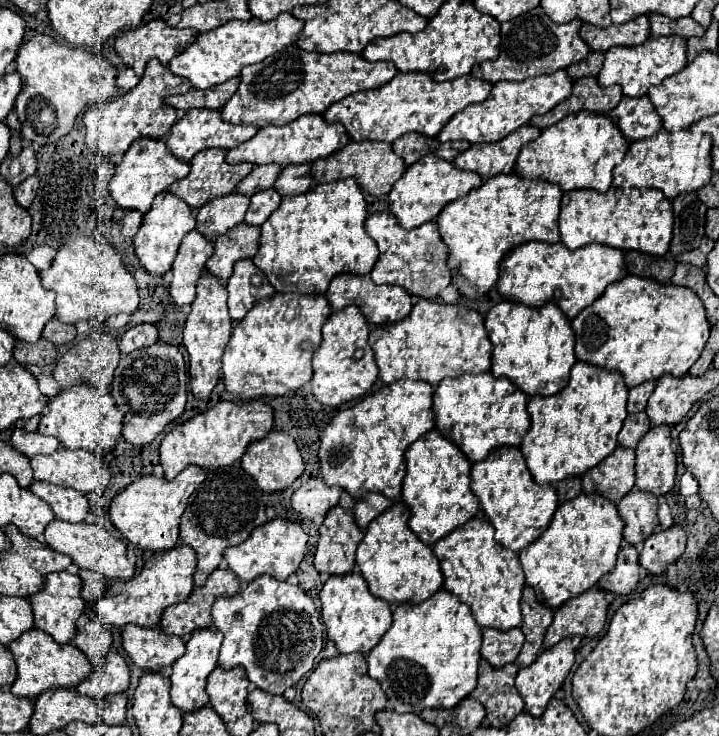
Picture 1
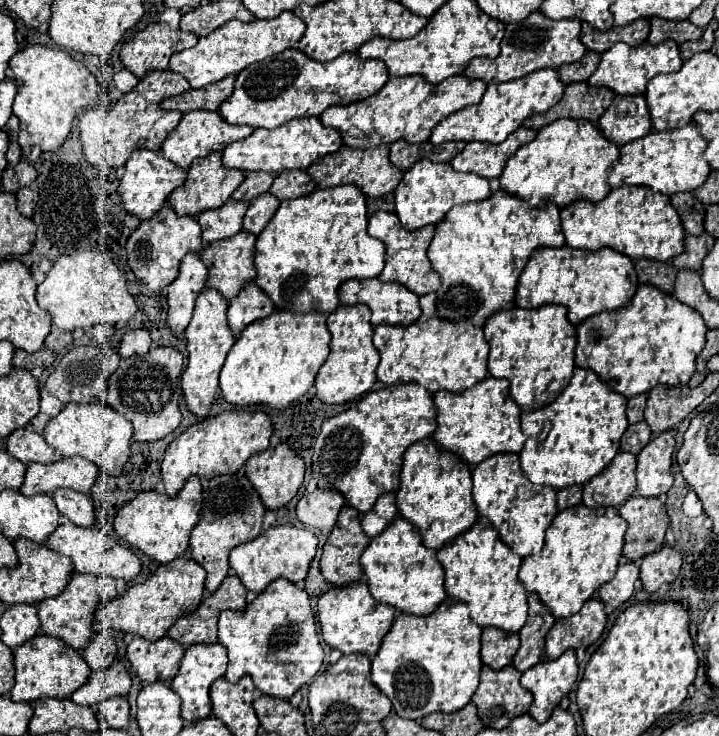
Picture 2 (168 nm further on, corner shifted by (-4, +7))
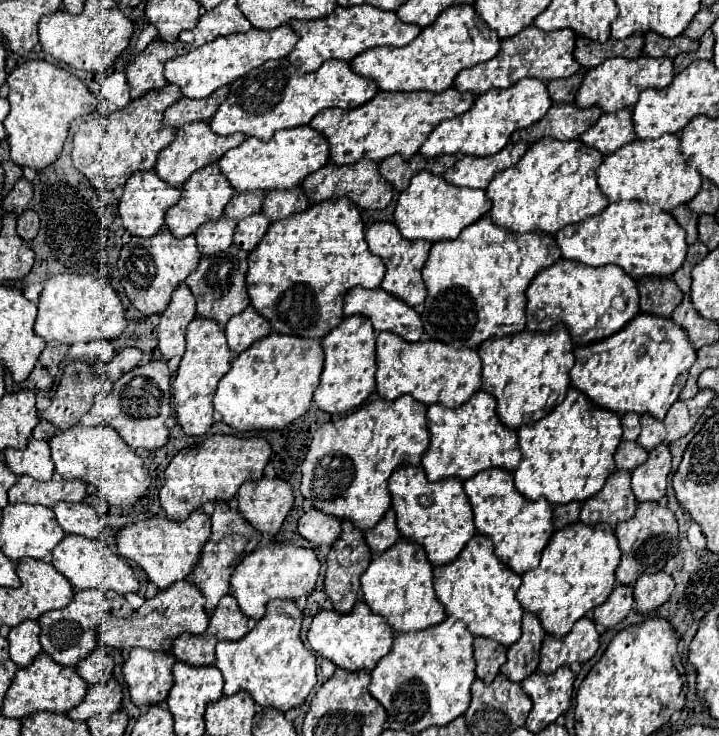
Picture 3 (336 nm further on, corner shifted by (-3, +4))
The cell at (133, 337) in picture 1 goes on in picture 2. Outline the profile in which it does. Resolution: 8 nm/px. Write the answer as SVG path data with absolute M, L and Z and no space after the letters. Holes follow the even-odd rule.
M137 328L125 332L125 336L119 342L119 354L121 358L129 358L133 354L145 354L151 348L151 332L147 328Z

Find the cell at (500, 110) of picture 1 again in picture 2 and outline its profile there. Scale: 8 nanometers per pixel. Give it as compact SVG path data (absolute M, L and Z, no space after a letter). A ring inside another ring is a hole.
M553 68L537 70L537 72L531 72L529 76L523 76L523 78L505 82L505 84L489 84L487 92L483 94L479 104L463 108L455 114L447 116L445 120L441 120L433 128L433 134L429 140L433 144L443 144L449 140L465 140L465 142L479 140L479 142L499 144L511 132L515 132L527 116L543 114L551 106L555 106L563 96L563 88L565 88L565 84L561 84L561 78L557 76L557 70L553 70Z

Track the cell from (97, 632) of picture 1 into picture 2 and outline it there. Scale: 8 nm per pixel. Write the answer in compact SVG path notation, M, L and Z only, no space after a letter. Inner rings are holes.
M99 632L99 634L93 634L89 646L83 650L83 658L87 660L93 672L99 672L111 664L111 660L115 658L115 652L117 652L115 638L109 636L107 632Z

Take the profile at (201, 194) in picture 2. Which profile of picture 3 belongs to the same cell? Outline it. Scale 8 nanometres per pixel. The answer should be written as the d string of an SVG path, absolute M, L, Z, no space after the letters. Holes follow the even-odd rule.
M216 163L206 165L202 171L196 171L196 173L184 183L180 201L166 211L166 227L168 227L168 231L172 231L172 235L176 235L176 237L194 235L194 231L196 231L202 223L216 221L216 219L222 217L224 207L226 207L226 203L232 199L232 195L234 195L232 185L224 179L224 175L220 173L218 165L216 165Z

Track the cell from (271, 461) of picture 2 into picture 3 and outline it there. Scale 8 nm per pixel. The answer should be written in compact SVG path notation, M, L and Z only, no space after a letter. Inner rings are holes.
M258 479L248 481L238 491L240 515L260 533L272 539L282 529L288 511L294 505L292 487L284 479Z

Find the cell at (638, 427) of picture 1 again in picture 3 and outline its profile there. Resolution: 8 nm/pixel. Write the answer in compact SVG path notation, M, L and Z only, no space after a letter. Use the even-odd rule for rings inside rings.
M622 441L614 459L616 459L616 469L618 471L634 471L638 465L642 465L646 461L648 453L636 445L636 441Z

